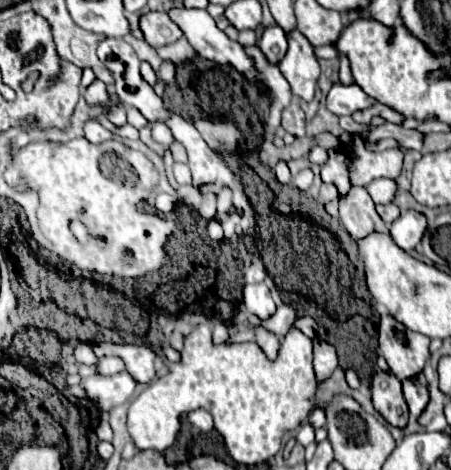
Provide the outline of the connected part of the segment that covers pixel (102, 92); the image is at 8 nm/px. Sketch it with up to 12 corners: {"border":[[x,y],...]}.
{"border":[[94,82],[92,90],[86,90],[86,98],[102,104],[108,100],[106,88]]}

